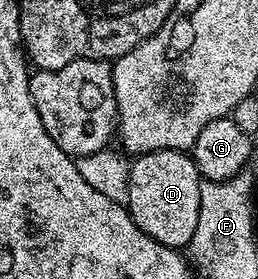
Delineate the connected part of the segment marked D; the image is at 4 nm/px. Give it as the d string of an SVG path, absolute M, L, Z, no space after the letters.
M163 148L139 153L128 170L128 203L132 221L156 244L173 250L187 249L198 230L202 177L187 151Z

